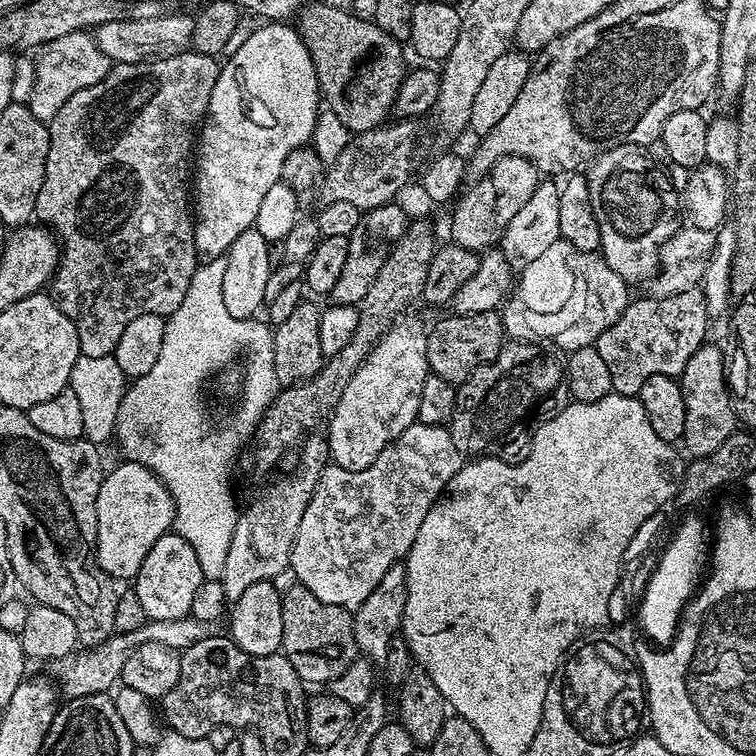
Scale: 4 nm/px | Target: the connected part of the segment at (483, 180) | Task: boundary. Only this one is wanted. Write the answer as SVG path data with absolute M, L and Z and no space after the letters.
M504 156L498 162L494 162L491 170L485 176L479 177L473 183L476 185L472 189L469 187L455 201L451 209L453 210L451 243L477 254L495 249L506 234L506 226L510 226L510 218L514 218L518 210L522 210L522 206L530 199L530 194L534 194L534 190L541 182L542 173L526 158Z

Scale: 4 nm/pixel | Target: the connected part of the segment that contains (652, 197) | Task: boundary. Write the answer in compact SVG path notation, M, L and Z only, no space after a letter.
M623 144L603 152L587 165L590 206L598 218L600 250L605 262L629 285L647 282L660 266L660 249L678 231L676 197L669 173L660 169L645 149Z

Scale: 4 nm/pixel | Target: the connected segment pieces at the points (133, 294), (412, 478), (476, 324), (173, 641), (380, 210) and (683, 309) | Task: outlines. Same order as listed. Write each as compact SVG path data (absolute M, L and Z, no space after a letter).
M195 50L179 52L174 54L174 58L162 58L154 62L117 64L108 71L106 78L102 78L102 82L86 86L86 90L78 90L78 94L74 94L74 98L70 98L70 102L66 102L66 106L62 106L62 110L58 110L58 114L54 114L48 124L50 150L46 154L46 174L42 178L42 190L38 190L34 216L41 225L51 226L58 237L60 264L50 281L50 295L62 314L66 314L66 318L74 322L74 330L78 330L80 355L86 358L106 358L113 355L122 330L134 318L143 315L166 318L174 310L178 310L178 306L182 306L186 290L190 290L190 278L194 278L198 267L198 253L194 242L196 222L194 208L190 203L190 161L194 156L194 145L201 123L208 114L210 94L214 94L214 82L218 82L220 69L217 57L198 54Z
M419 422L402 430L402 434L398 434L398 438L394 442L390 442L390 446L386 446L386 450L382 450L382 454L378 454L378 458L374 458L374 462L370 462L370 466L366 466L366 470L342 470L342 466L329 463L318 478L318 486L314 486L314 494L306 506L306 514L302 514L302 523L298 526L298 534L294 538L292 547L291 575L296 575L295 579L301 586L310 590L311 594L330 606L338 606L347 610L354 610L358 606L362 606L362 602L366 602L366 598L370 598L374 586L378 586L378 582L382 582L382 574L386 574L386 570L390 570L390 566L401 563L407 557L408 552L414 546L414 538L418 538L418 530L422 530L422 521L426 519L426 514L430 514L430 510L438 503L440 497L447 493L449 482L454 478L454 474L458 474L461 466L462 454L458 450L458 446L454 446L451 431L444 426L426 426Z
M499 311L465 316L448 314L445 320L438 321L428 332L428 367L431 375L446 378L446 382L459 386L466 378L470 378L470 374L474 374L474 370L478 370L478 366L489 364L491 360L498 358L505 343L504 322Z
M191 615L173 620L149 620L148 623L138 626L138 630L113 634L106 642L102 642L90 650L77 650L66 654L60 660L51 661L50 668L53 672L51 675L58 681L59 691L65 697L98 696L107 693L108 687L120 680L122 670L126 666L126 658L130 658L130 654L134 654L134 650L138 650L138 646L158 642L165 644L168 648L183 650L194 646L194 642L198 642L204 635L206 635L205 625L201 624L199 620L193 620Z
M393 202L391 204L383 204L382 206L378 206L377 208L372 208L368 212L361 212L360 217L358 218L358 226L354 226L354 230L350 235L348 235L348 249L346 250L346 263L344 269L342 269L342 274L338 277L338 283L334 285L334 290L330 294L330 300L333 304L354 304L357 306L363 305L363 301L367 301L369 299L370 294L370 286L374 286L374 278L378 278L378 270L382 270L382 266L388 261L388 253L392 251L392 245L396 243L397 240L400 239L401 234L408 229L410 223L410 216L407 216L406 213L403 212L402 209L399 208L399 203Z
M699 287L666 298L644 294L641 300L633 299L618 322L603 332L594 345L610 370L613 393L639 397L646 378L654 378L654 374L679 378L686 370L686 362L709 339L708 323L706 298Z

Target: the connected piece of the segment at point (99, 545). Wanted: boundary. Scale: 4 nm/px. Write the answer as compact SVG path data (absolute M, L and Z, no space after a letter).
M123 462L116 469L109 471L102 482L102 490L98 490L98 538L96 539L96 561L106 574L110 574L117 582L135 581L138 570L150 554L150 546L158 542L173 527L176 519L172 495L166 490L151 470L135 462Z

